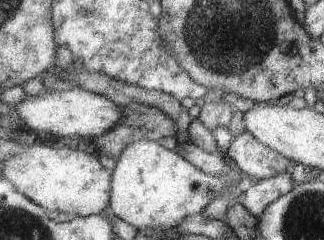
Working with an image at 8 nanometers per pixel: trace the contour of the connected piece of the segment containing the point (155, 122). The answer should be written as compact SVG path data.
M133 104L128 107L122 107L125 111L125 117L118 121L110 131L98 135L92 139L92 143L100 150L99 155L104 155L108 158L117 159L122 153L123 149L129 144L141 140L161 140L164 137L171 137L176 135L176 123L173 118L170 118L166 113L153 106L146 106L145 104Z

